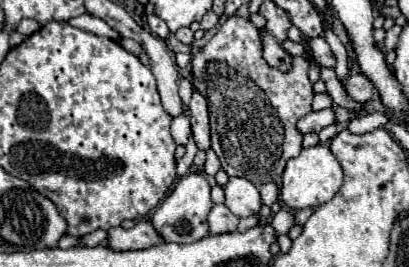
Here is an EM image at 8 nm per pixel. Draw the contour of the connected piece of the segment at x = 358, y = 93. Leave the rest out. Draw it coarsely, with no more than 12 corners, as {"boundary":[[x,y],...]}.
{"boundary":[[351,74],[345,90],[353,100],[371,98],[371,80],[363,74]]}

